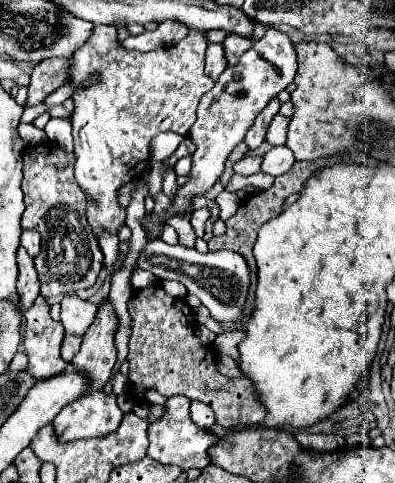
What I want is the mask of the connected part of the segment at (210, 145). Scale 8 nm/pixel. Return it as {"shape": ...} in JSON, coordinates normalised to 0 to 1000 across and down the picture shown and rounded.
{"shape":[[[681,58],[661,83],[630,99],[600,137],[575,137],[570,149],[544,170],[544,182],[514,199],[499,224],[499,248],[484,261],[478,282],[499,298],[499,315],[489,319],[489,348],[478,356],[478,377],[448,393],[448,410],[428,431],[428,447],[438,443],[473,443],[484,439],[478,414],[484,406],[509,406],[524,398],[565,360],[570,331],[580,315],[615,290],[625,265],[646,253],[646,240],[661,232],[661,224],[686,207],[686,199],[701,199],[727,174],[742,170],[742,157],[752,149],[752,112],[742,99],[737,79],[701,62]]]}

